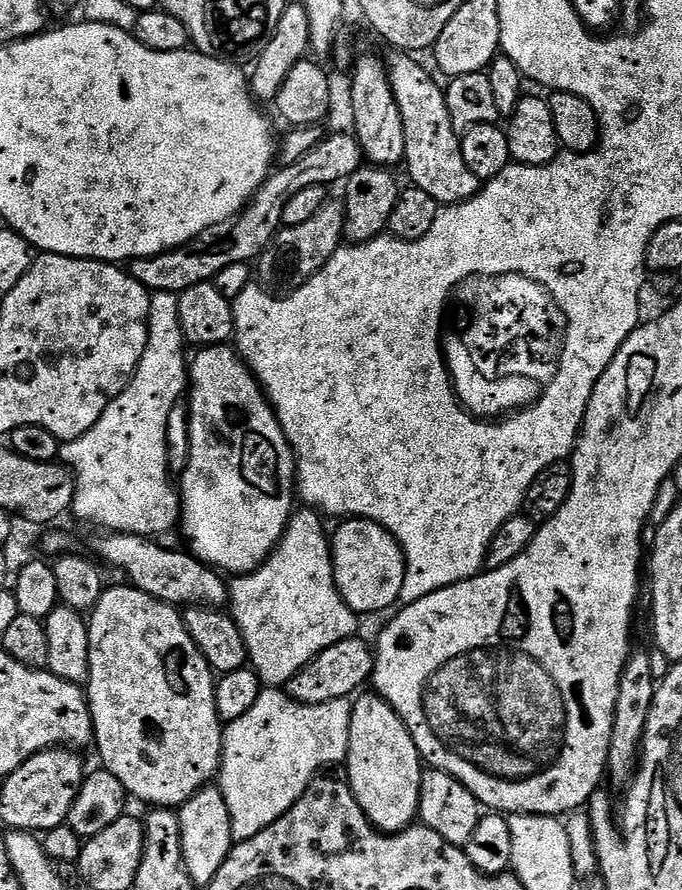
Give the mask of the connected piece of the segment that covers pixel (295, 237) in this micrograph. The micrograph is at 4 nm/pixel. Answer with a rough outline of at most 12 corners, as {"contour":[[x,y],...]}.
{"contour":[[343,199],[281,227],[258,261],[272,290],[300,288],[345,239]]}

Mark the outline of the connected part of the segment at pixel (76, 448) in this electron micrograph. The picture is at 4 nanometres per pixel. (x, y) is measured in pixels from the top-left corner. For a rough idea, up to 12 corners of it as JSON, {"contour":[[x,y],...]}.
{"contour":[[164,320],[131,382],[59,459],[71,515],[156,538],[182,516],[168,477],[178,402]]}

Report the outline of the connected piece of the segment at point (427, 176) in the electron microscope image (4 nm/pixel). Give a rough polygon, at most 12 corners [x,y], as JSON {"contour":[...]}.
{"contour":[[408,54],[387,65],[408,176],[441,206],[482,181],[462,158],[445,89]]}

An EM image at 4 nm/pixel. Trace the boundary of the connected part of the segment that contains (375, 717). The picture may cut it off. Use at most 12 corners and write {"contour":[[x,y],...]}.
{"contour":[[381,696],[352,700],[346,779],[372,825],[420,810],[420,752]]}

